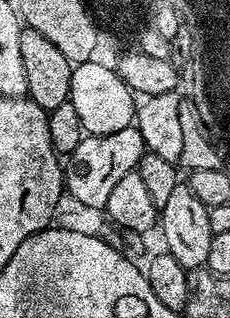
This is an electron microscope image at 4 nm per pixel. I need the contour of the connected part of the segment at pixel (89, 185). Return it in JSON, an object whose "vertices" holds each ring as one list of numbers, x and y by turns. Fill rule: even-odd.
{"vertices":[[135,126,115,130,115,134,82,135,79,146,75,146,75,150,68,153,63,164,64,191,68,195,70,192,85,208,104,209,107,198,111,198,111,189,123,179,123,174,136,169,146,151,143,136]]}

